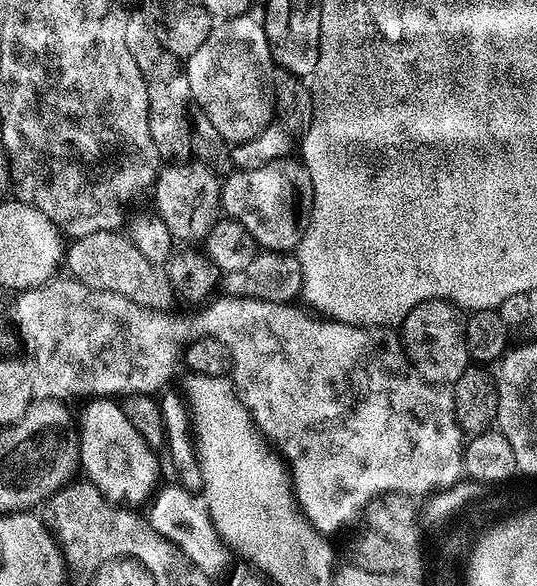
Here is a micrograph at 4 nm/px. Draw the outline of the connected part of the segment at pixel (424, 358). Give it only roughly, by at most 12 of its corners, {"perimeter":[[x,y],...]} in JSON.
{"perimeter":[[449,301],[412,307],[400,326],[406,358],[450,387],[471,360],[463,314]]}

